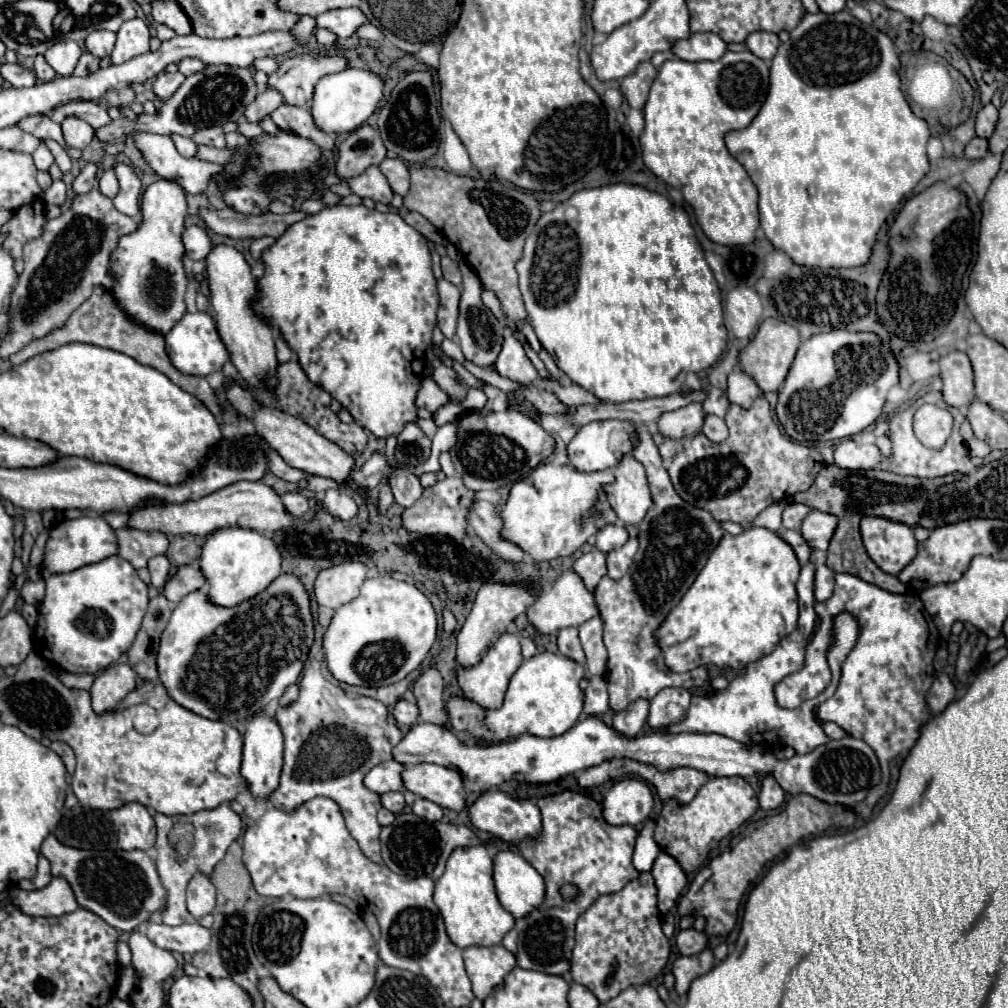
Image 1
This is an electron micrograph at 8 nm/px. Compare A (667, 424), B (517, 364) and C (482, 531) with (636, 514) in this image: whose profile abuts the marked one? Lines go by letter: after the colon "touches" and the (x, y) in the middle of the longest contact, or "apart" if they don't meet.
A: apart
B: apart
C: apart

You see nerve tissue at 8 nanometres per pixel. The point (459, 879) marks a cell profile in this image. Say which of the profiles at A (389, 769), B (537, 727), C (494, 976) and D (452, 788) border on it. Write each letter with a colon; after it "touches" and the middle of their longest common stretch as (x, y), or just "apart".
A: apart
B: apart
C: touches (481, 945)
D: apart

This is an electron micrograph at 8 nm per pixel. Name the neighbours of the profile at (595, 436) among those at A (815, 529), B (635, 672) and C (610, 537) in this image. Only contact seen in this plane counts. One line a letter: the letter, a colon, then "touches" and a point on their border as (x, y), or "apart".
A: apart
B: touches (638, 439)
C: apart

